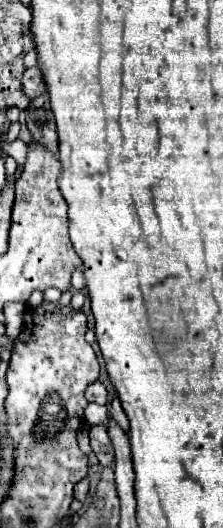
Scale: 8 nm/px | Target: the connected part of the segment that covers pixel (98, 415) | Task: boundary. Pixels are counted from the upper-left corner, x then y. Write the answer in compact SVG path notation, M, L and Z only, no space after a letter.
M90 403L90 405L86 407L86 411L84 411L84 417L86 417L86 423L88 423L90 427L102 425L102 423L106 421L106 417L108 417L108 409L106 409L106 407L100 407L100 405L96 405L96 403Z

